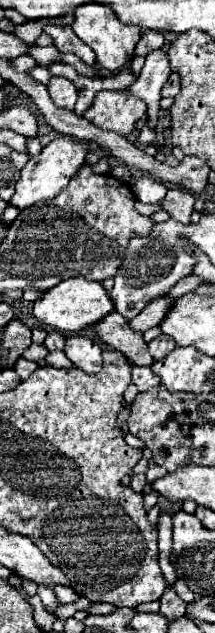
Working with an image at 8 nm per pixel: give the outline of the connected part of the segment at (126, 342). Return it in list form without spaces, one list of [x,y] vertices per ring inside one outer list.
[[[117,311],[109,313],[99,325],[93,325],[93,329],[97,331],[97,337],[103,345],[121,351],[133,365],[149,367],[153,363],[147,343],[143,341],[143,335],[133,331],[129,327],[129,321]]]

